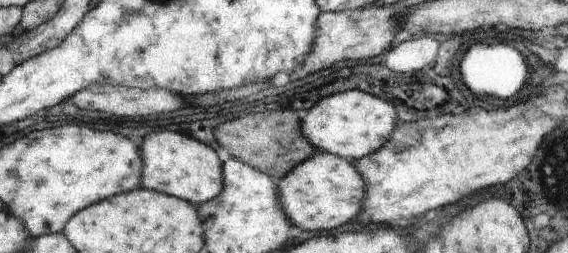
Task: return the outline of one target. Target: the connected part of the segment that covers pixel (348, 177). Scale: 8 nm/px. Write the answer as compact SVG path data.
M318 151L289 174L276 180L280 206L288 220L300 230L334 230L346 222L355 222L365 200L365 182L354 162Z

